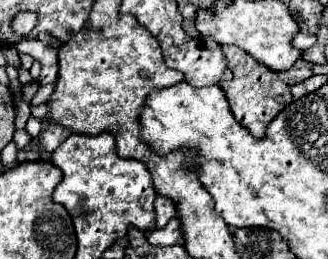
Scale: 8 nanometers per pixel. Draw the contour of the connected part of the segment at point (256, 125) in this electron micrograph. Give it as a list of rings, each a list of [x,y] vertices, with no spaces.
[[[222,45],[222,51],[226,53],[234,79],[222,81],[220,87],[226,93],[230,109],[234,113],[234,117],[238,119],[238,123],[242,123],[246,129],[250,129],[254,137],[262,139],[266,135],[266,129],[272,123],[272,119],[282,111],[282,107],[290,105],[290,101],[292,101],[290,87],[312,77],[312,63],[298,59],[298,63],[294,63],[288,71],[276,73],[276,71],[270,71],[268,67],[260,65],[258,61],[254,61],[246,51],[242,51],[236,45]]]

